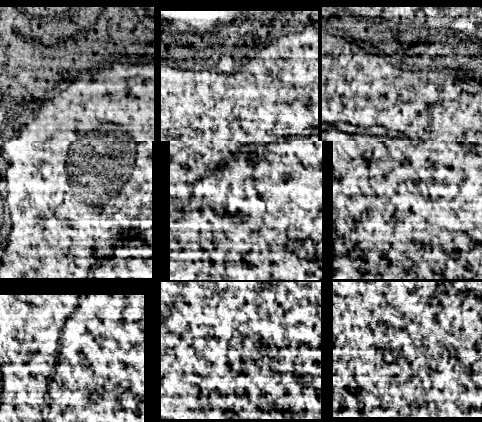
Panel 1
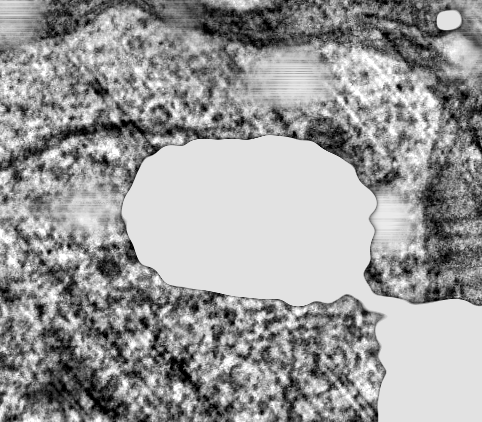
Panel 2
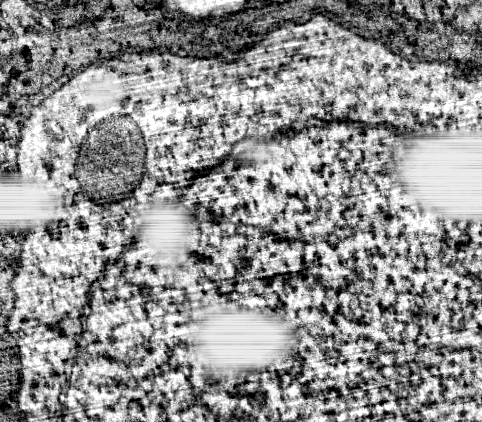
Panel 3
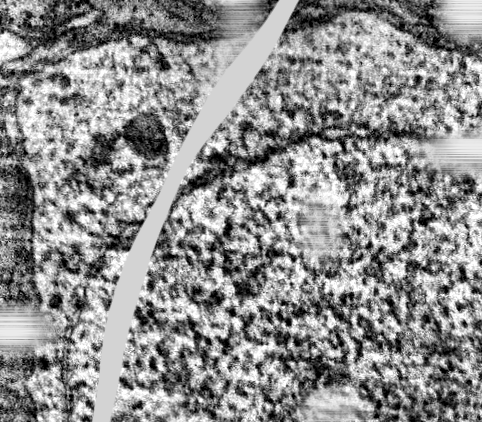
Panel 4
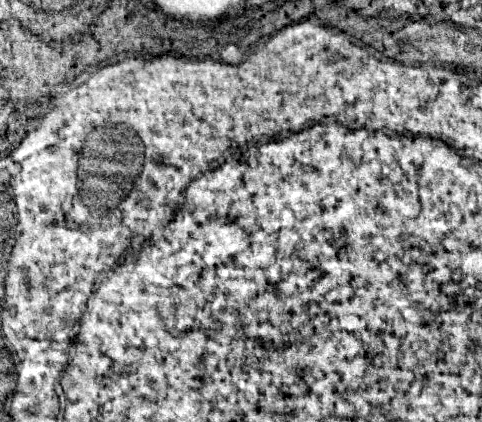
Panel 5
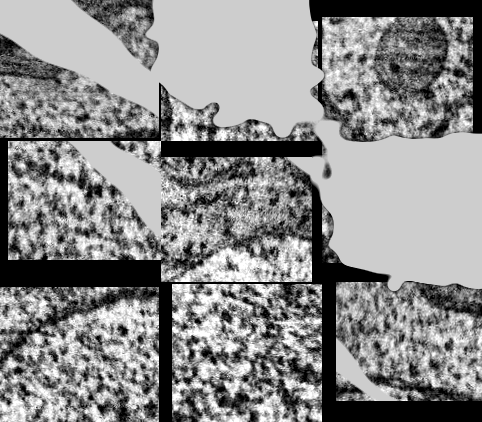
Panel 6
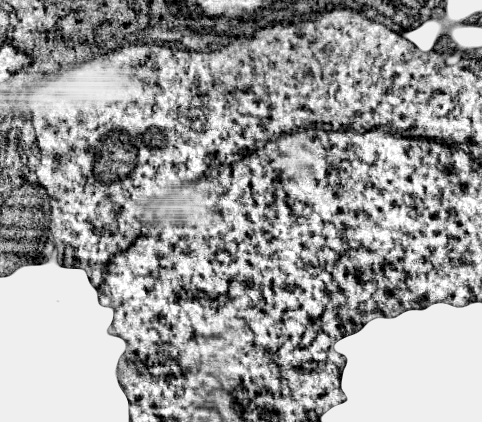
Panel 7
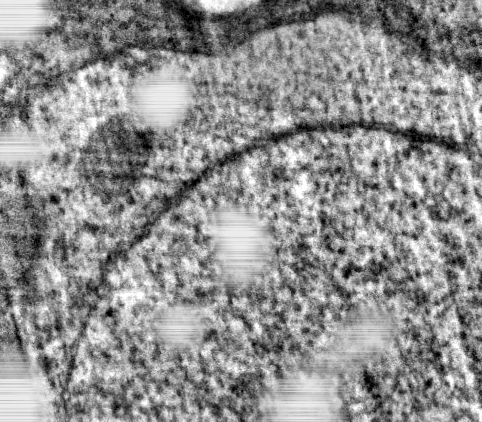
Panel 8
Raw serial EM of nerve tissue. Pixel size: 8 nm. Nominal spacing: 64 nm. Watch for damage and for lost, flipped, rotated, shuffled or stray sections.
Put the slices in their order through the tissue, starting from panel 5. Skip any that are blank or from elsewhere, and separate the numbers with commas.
5, 1, 3, 6, 8, 7, 4, 2

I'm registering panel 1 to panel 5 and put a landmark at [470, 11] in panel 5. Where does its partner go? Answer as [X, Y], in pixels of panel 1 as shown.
[470, 17]

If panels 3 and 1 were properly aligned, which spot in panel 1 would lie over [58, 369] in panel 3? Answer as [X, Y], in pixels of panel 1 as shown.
[41, 382]

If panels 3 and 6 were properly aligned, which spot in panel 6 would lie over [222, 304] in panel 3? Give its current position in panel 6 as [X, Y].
[216, 329]

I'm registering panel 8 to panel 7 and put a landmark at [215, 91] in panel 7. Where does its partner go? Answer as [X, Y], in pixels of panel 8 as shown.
[215, 91]

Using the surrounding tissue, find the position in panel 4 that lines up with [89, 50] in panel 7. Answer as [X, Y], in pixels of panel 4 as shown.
[75, 44]

